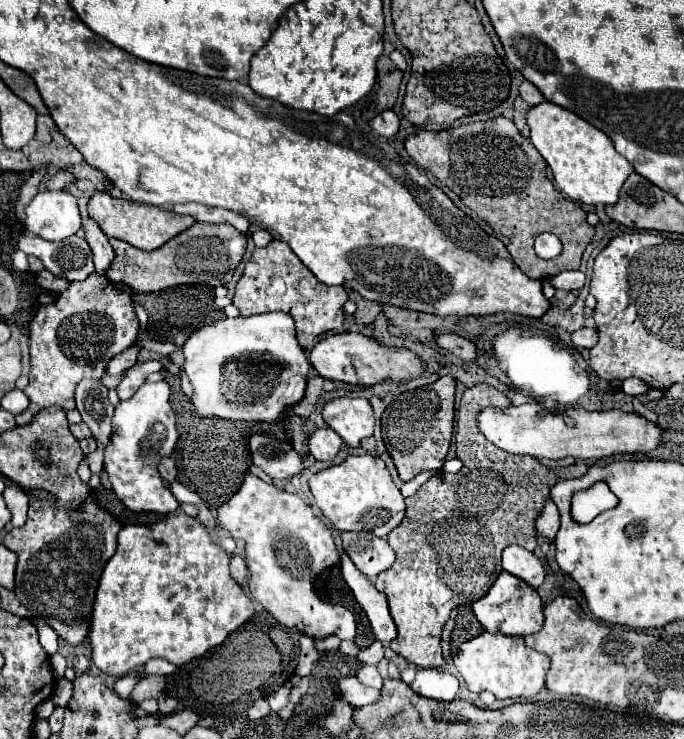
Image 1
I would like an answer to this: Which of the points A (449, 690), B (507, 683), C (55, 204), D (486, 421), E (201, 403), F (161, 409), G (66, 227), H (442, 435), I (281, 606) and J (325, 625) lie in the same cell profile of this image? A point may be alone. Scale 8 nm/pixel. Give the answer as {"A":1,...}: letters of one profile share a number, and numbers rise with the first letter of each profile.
{"A":1,"B":2,"C":3,"D":4,"E":5,"F":6,"G":3,"H":7,"I":8,"J":8}

